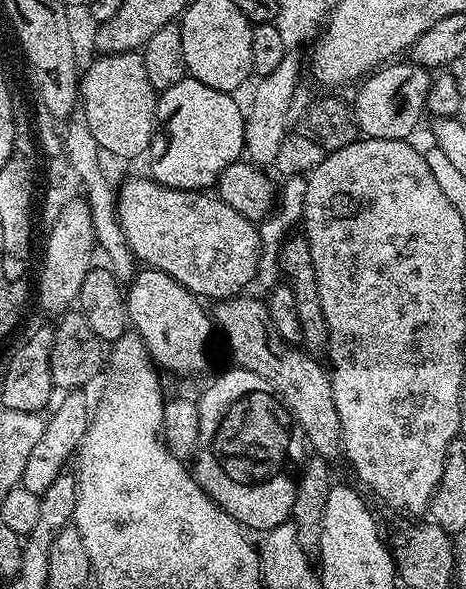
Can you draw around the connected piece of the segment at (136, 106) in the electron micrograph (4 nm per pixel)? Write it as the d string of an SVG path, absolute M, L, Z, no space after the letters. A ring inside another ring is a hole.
M139 51L100 54L81 75L81 117L97 137L100 152L119 159L146 156L155 138L155 104L157 93L149 85L145 61ZM83 107L83 111L82 111Z

